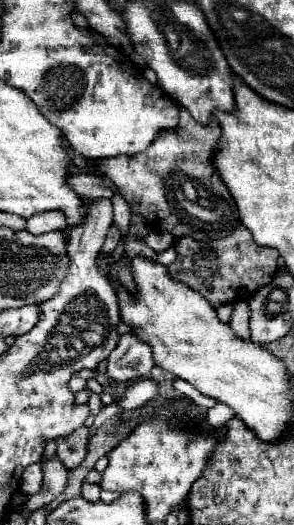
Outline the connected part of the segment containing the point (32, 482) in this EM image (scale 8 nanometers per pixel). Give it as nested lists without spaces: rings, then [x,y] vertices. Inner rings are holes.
[[[34,463],[26,467],[26,471],[22,473],[20,487],[24,493],[38,493],[40,485],[42,485],[42,463]]]

